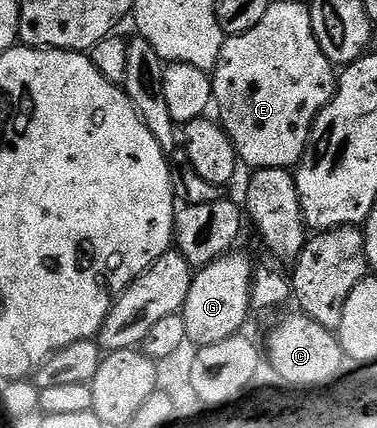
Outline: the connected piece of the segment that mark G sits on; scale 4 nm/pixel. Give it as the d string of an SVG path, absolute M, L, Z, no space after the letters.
M232 251L226 257L218 257L213 263L202 266L192 276L189 295L182 307L187 340L197 347L221 343L236 336L247 321L247 312L252 312L250 265L239 251Z

